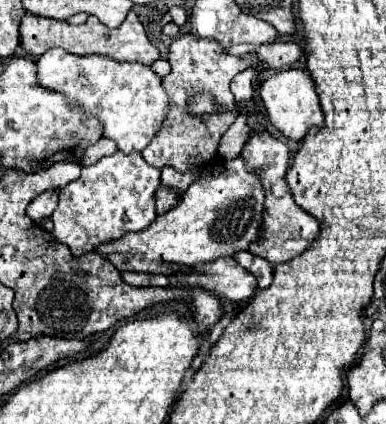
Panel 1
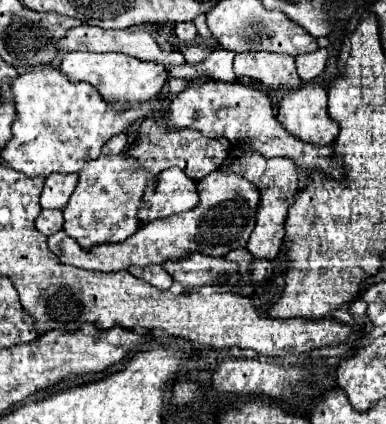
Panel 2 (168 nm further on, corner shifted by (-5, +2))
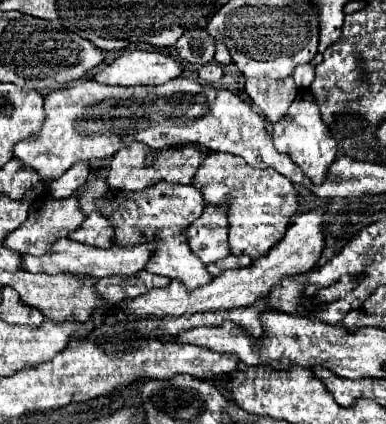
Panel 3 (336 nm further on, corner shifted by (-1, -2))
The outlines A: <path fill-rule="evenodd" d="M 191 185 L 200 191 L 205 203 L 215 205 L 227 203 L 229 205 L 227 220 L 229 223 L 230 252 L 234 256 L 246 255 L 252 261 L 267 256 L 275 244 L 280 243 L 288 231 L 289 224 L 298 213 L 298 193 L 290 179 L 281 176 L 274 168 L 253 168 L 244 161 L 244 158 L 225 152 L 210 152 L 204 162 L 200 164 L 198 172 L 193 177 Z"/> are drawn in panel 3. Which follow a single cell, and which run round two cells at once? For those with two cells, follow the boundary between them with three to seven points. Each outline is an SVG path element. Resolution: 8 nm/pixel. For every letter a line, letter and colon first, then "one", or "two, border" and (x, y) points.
A: one

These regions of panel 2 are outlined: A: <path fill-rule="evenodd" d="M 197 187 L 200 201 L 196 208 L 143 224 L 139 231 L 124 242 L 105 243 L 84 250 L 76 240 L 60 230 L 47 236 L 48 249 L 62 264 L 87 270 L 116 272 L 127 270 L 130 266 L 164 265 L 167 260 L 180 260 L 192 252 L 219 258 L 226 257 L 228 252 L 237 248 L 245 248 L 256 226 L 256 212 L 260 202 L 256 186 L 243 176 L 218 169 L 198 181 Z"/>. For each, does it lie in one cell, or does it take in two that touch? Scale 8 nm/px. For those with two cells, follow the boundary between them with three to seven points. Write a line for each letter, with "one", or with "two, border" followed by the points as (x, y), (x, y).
A: one

